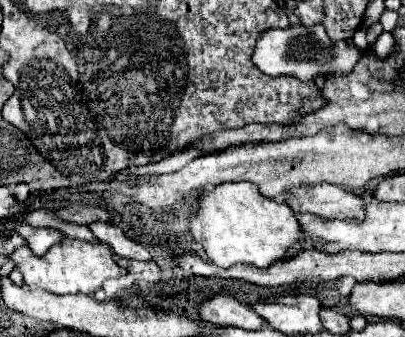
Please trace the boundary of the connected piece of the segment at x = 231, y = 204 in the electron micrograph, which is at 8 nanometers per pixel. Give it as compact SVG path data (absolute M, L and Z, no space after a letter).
M222 183L200 197L200 209L190 223L192 237L204 247L206 255L218 267L248 263L258 269L268 269L274 261L288 253L288 247L300 243L302 229L296 213L286 203L276 203L258 193L252 183Z

